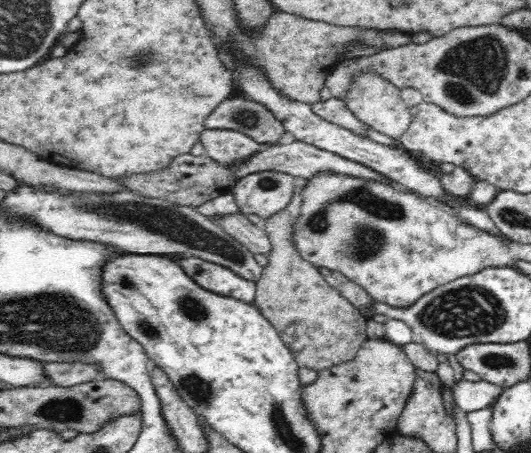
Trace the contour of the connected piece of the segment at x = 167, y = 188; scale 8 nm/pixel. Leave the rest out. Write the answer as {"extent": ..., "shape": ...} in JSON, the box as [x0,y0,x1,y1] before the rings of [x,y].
{"extent":[109,153,237,207],"shape":[[[189,153],[177,155],[167,167],[151,173],[135,173],[135,175],[125,175],[125,177],[109,177],[119,183],[125,191],[133,191],[151,199],[165,199],[173,205],[183,205],[183,207],[201,207],[209,199],[215,199],[219,195],[229,195],[233,193],[237,179],[233,179],[233,173],[219,165],[217,161],[209,157],[193,157]]]}

